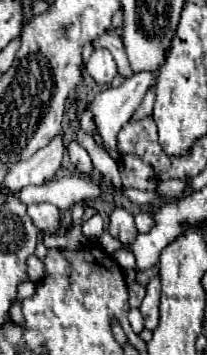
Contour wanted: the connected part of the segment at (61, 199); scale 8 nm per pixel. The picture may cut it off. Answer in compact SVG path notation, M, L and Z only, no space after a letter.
M80 174L52 178L40 186L26 186L20 190L20 200L24 204L40 204L50 202L60 210L74 206L76 202L94 200L104 194L104 188L94 178L84 178Z

